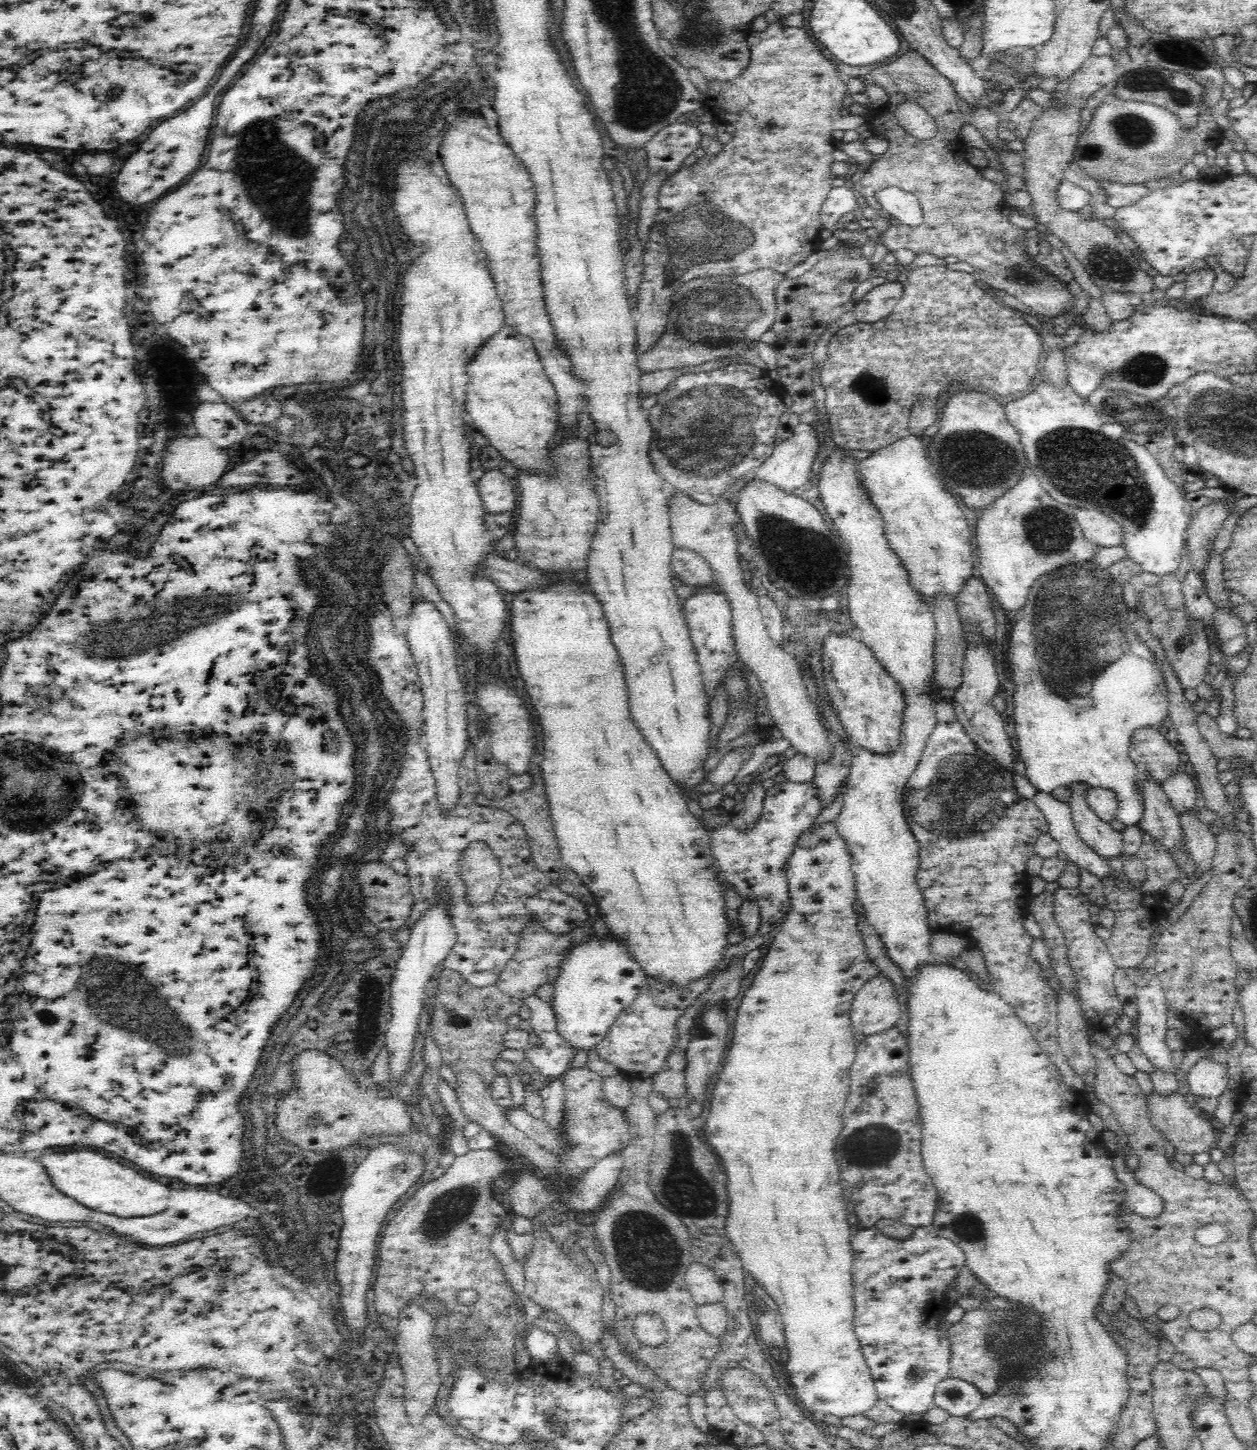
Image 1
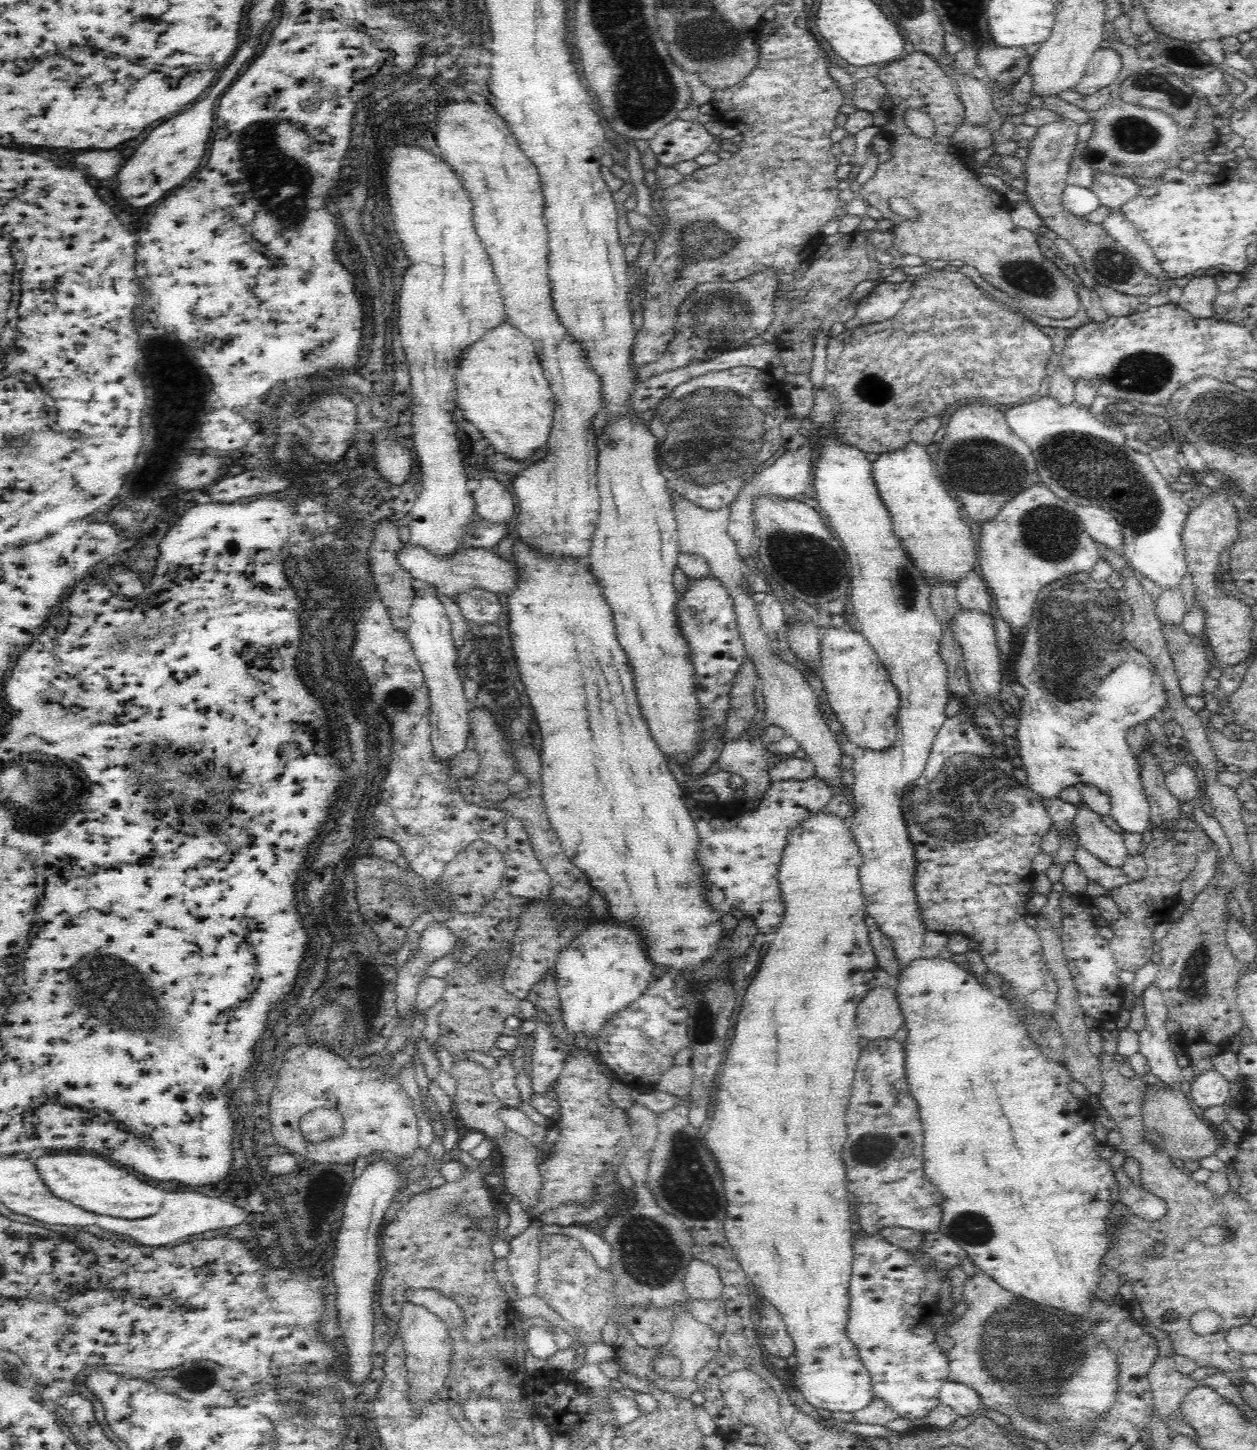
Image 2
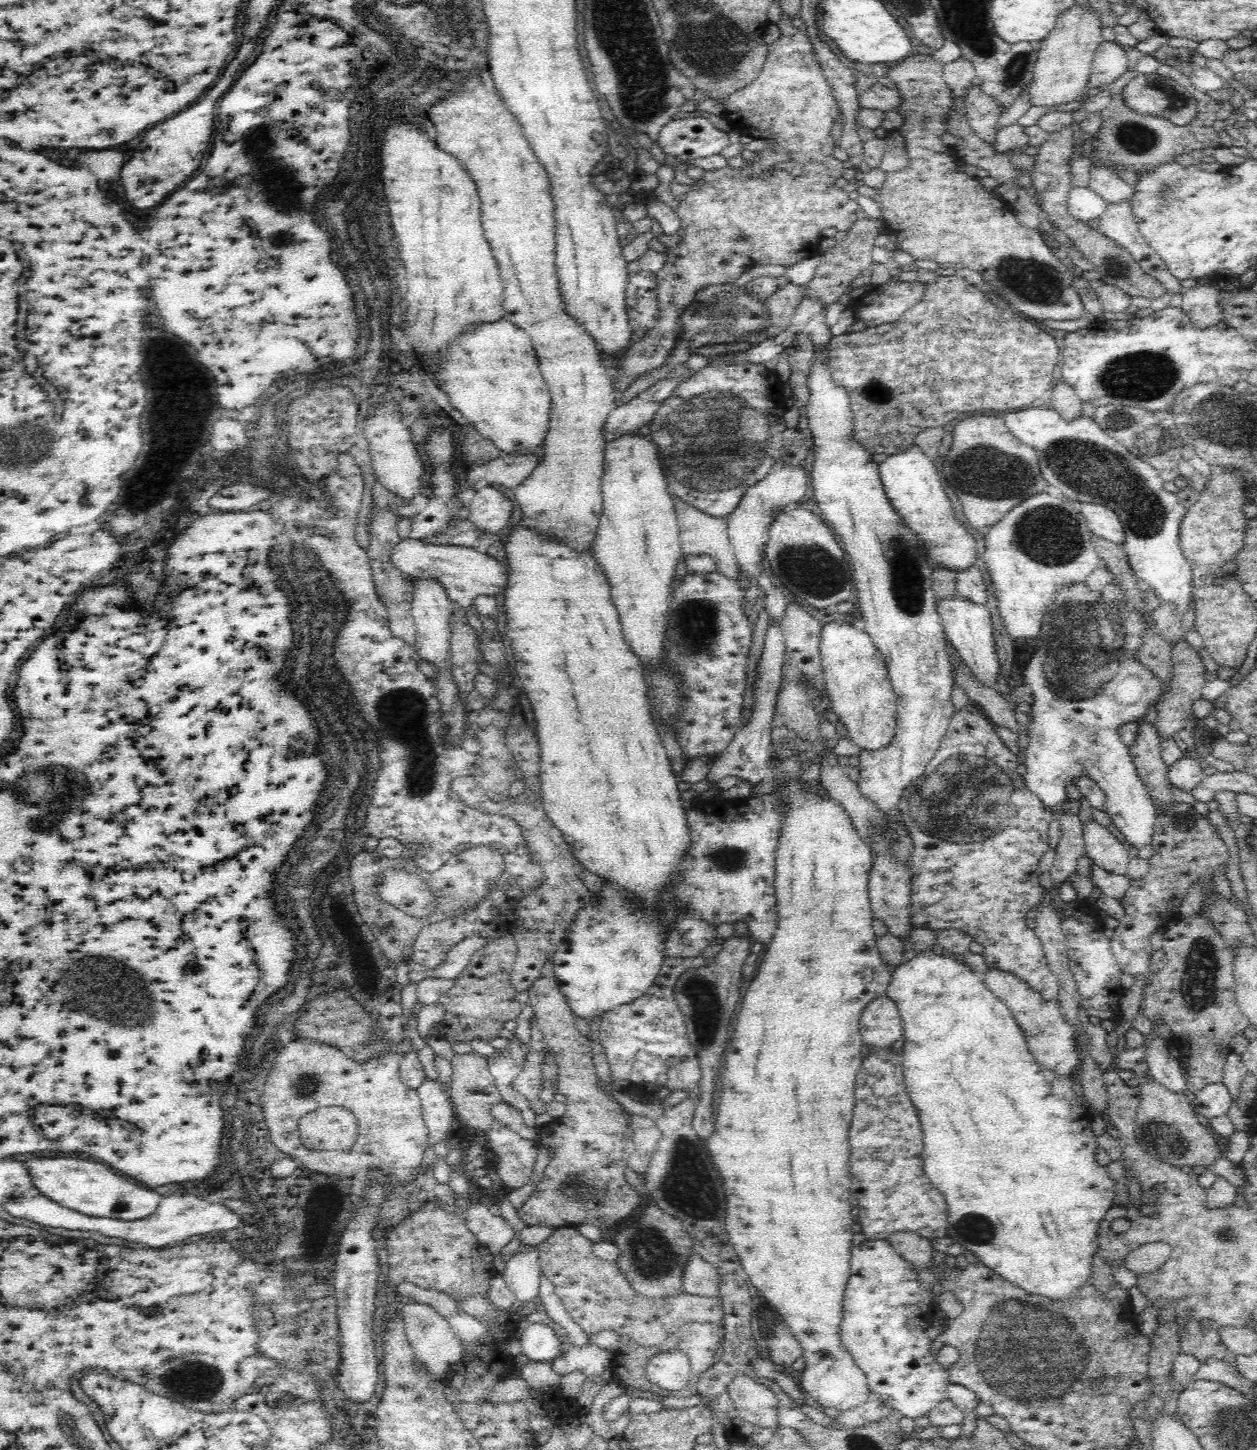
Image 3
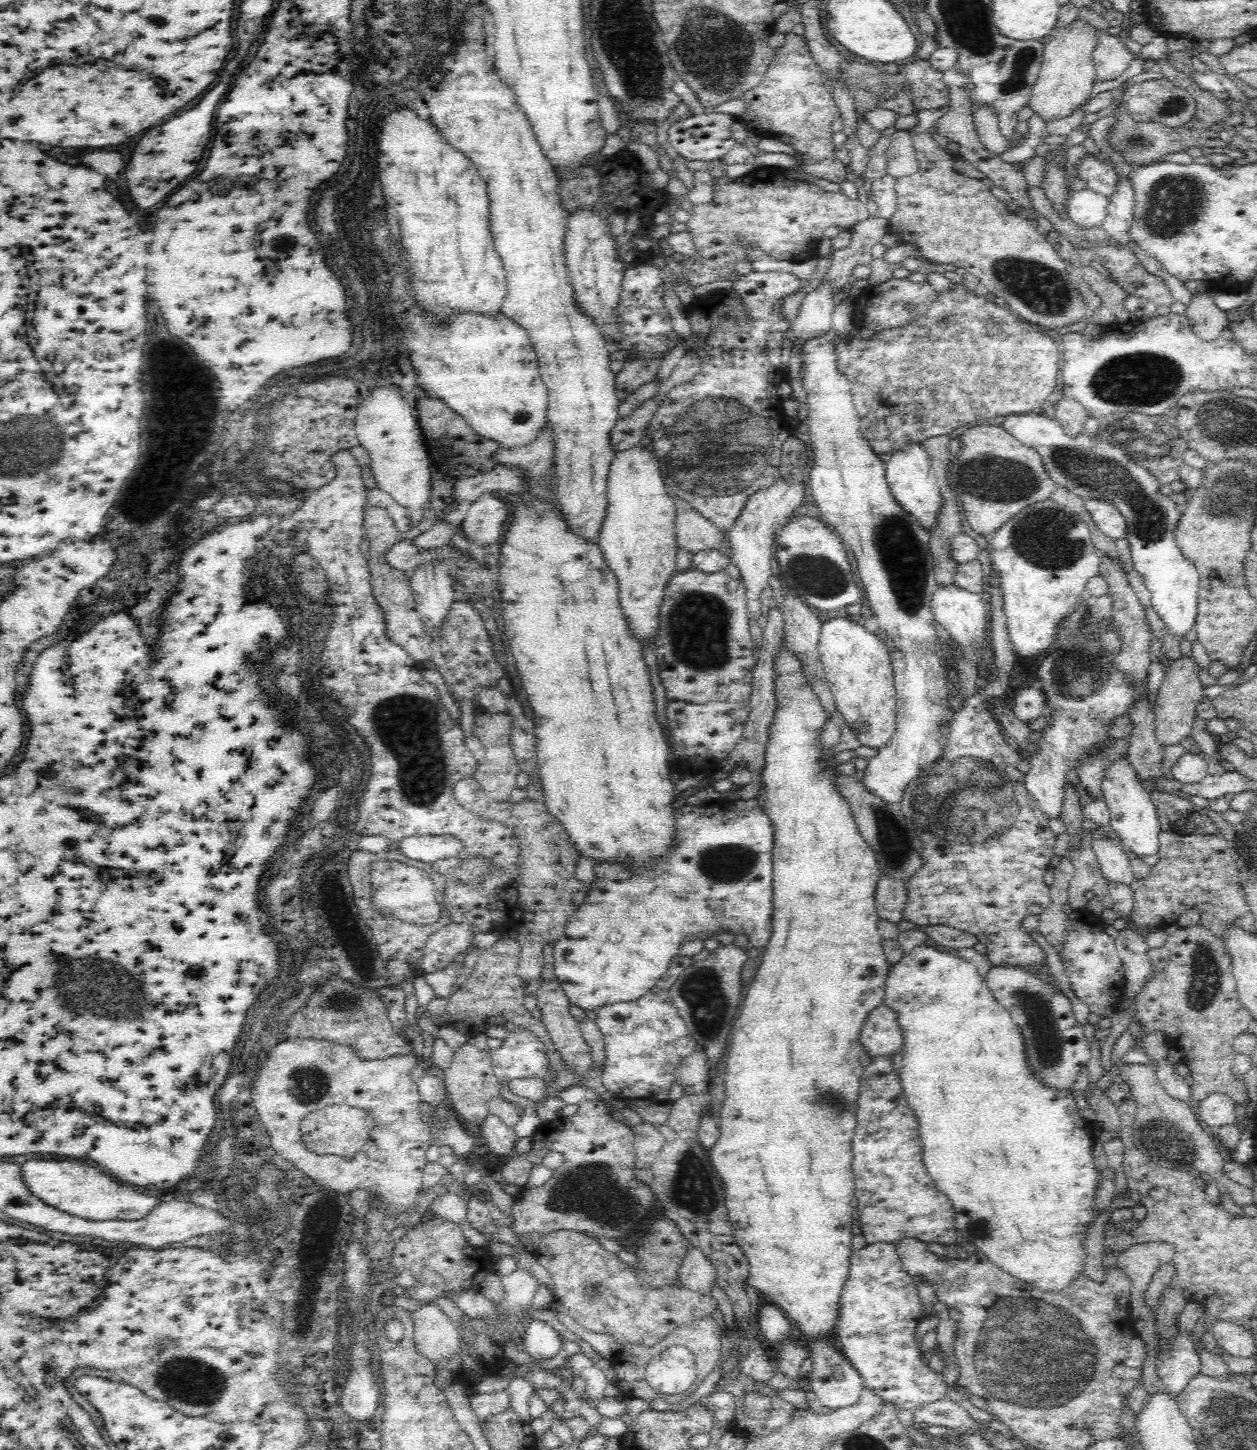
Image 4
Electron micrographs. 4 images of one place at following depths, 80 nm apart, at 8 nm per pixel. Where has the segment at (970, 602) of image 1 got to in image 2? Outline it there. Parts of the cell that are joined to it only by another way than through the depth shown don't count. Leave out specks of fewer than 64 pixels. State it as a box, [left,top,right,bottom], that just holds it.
[955,569,990,612]

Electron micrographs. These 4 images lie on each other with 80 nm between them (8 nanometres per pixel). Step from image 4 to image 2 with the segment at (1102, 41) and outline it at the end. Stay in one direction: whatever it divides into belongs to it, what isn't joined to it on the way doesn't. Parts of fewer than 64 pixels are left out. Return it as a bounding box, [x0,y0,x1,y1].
[1075,47,1122,95]

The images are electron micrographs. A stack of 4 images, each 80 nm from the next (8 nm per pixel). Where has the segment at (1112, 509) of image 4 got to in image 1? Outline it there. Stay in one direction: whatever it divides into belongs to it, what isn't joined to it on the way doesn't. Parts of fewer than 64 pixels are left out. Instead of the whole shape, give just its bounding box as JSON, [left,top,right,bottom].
[1076,508,1123,548]

